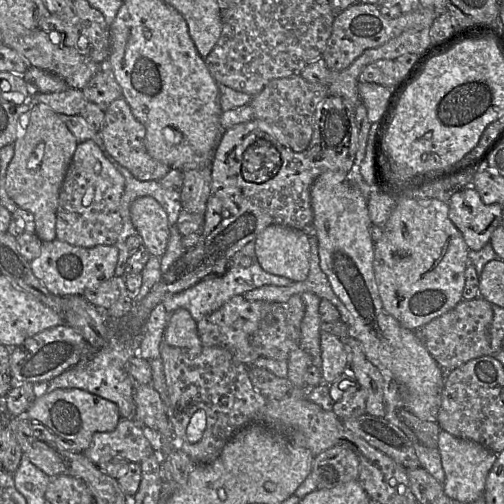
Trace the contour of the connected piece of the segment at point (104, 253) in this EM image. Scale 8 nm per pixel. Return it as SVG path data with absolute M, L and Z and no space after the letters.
M55 239L43 242L39 256L30 262L30 266L34 275L54 295L83 295L85 290L115 276L118 256L119 250L116 245L84 248Z

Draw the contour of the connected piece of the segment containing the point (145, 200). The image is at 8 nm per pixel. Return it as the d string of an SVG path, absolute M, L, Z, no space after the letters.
M142 196L131 204L130 216L141 236L141 244L152 256L161 258L170 236L170 224L164 208L153 197Z

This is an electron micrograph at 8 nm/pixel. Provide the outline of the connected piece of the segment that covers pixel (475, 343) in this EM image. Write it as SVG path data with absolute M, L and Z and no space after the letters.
M481 297L462 300L453 309L423 326L419 335L439 366L450 372L470 360L491 355L489 330L492 320L493 306L490 302Z

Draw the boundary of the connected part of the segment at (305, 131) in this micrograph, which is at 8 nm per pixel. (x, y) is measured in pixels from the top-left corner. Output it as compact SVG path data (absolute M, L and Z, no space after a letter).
M293 75L271 80L260 93L252 96L250 106L258 126L294 152L302 152L312 139L316 109L329 94L325 86Z

